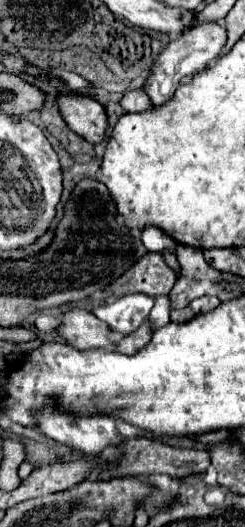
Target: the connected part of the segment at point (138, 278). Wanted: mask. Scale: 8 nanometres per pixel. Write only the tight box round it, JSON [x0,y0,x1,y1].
[119,252,175,296]

